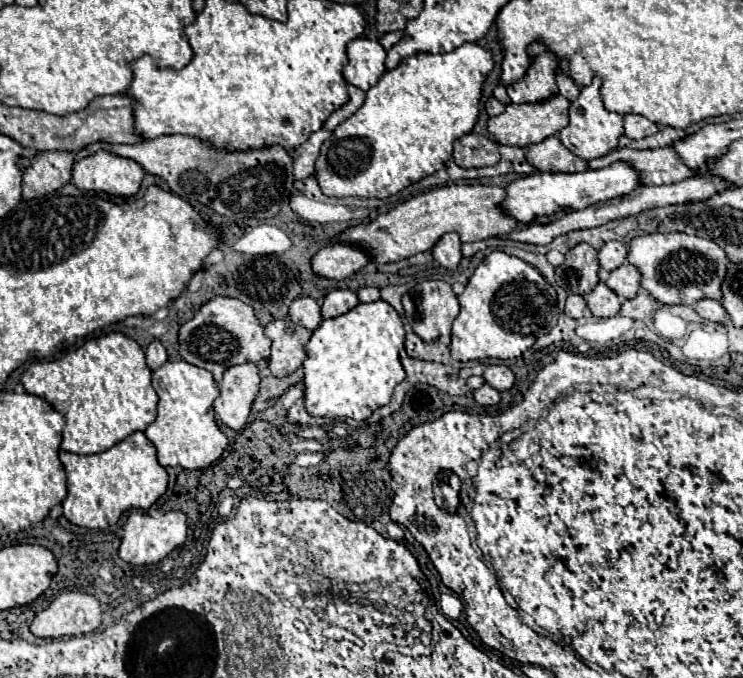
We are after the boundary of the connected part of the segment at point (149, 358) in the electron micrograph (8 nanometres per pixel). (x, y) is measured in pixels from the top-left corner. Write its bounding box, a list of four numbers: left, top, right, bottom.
[146,340,168,370]

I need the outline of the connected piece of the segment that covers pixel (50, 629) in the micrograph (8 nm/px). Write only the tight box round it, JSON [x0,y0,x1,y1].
[30,592,102,638]

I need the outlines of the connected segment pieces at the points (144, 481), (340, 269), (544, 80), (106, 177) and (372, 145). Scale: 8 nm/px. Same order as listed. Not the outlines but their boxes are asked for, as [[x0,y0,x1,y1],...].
[[60,432,168,530],[310,244,370,280],[506,44,558,104],[72,150,144,198],[314,44,494,198]]

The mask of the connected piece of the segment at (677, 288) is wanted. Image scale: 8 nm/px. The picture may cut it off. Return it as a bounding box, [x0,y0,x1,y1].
[628,234,726,306]

